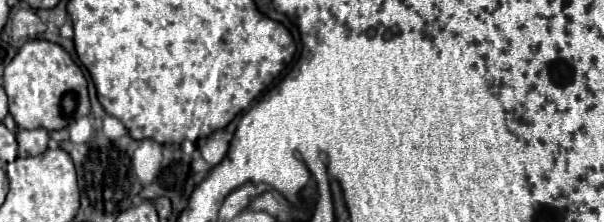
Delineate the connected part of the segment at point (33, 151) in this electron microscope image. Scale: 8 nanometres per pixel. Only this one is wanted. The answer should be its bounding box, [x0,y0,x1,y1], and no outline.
[17,128,49,156]

